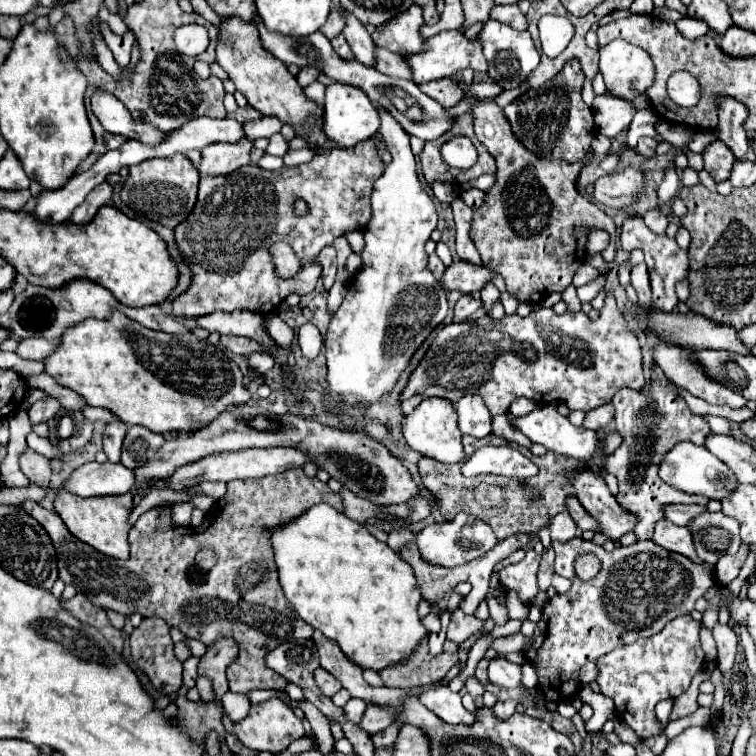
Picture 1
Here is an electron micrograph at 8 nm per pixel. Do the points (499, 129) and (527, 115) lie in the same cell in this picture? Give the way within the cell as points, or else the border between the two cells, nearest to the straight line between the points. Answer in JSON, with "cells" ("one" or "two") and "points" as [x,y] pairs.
{"cells":"two","points":[[503,108],[504,115],[516,139],[528,151],[535,154],[536,157],[545,160],[562,160],[568,163],[575,163],[585,158]]}

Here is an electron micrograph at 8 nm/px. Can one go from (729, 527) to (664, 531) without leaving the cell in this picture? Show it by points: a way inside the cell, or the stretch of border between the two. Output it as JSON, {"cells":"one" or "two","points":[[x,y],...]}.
{"cells":"two","points":[[688,526],[688,529],[692,534],[693,544],[697,556],[699,556],[701,562]]}

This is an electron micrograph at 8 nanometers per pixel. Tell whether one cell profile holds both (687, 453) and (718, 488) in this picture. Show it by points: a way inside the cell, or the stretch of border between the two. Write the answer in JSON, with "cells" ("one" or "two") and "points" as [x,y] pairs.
{"cells":"one","points":[[708,486]]}

